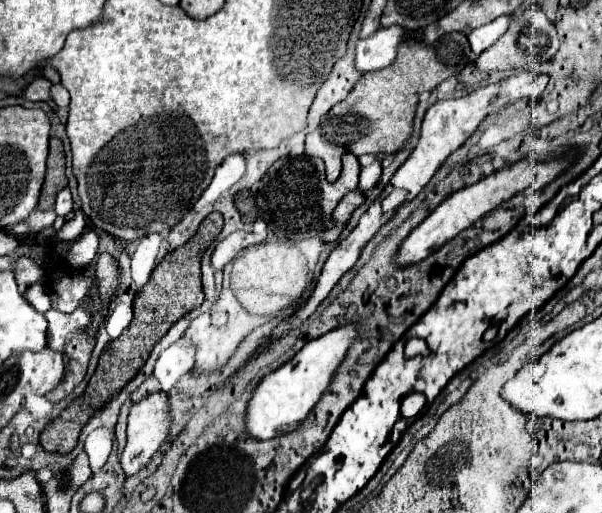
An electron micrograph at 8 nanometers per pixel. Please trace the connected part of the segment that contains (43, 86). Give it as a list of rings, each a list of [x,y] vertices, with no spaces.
[[[47,78],[33,80],[29,84],[29,88],[25,90],[25,98],[31,102],[47,102],[49,100],[49,88],[51,88],[51,82]]]

